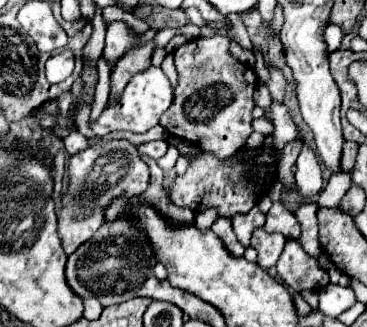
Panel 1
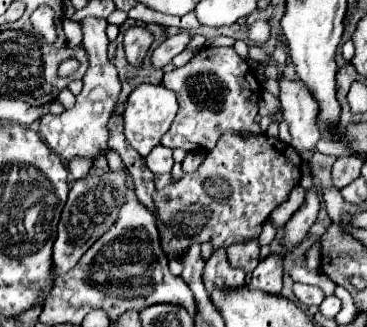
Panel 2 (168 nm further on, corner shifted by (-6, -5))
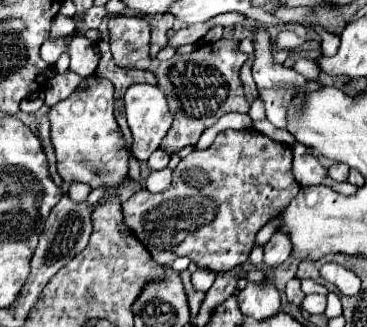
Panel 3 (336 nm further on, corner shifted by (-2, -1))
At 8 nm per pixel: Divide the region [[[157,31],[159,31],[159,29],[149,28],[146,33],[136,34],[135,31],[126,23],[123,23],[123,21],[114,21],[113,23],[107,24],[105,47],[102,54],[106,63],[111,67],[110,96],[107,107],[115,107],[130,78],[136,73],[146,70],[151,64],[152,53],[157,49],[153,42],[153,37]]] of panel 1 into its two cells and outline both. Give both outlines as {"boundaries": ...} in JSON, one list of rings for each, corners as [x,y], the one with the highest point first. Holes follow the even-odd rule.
{"boundaries":[[[[123,21],[108,23],[102,57],[109,67],[115,68],[116,63],[120,61],[121,57],[124,57],[126,53],[132,52],[132,49],[148,44],[150,40],[153,40],[157,31],[159,29],[149,28],[146,33],[136,34]]],[[[150,40],[148,44],[142,45],[142,47],[137,49],[132,49],[132,52],[126,53],[116,63],[115,68],[111,68],[110,96],[107,107],[115,107],[130,78],[136,73],[146,70],[151,64],[150,60],[155,49],[157,49],[155,43],[153,40]]]]}

